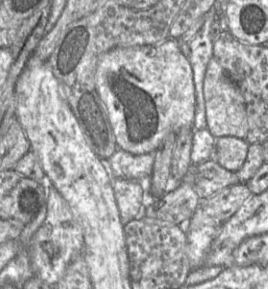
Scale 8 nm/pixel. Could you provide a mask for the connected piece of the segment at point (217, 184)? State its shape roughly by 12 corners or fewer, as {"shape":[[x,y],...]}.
{"shape":[[208,160],[183,180],[204,199],[237,184],[236,172]]}

